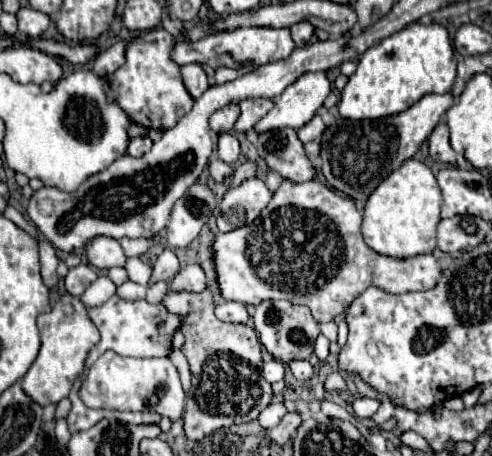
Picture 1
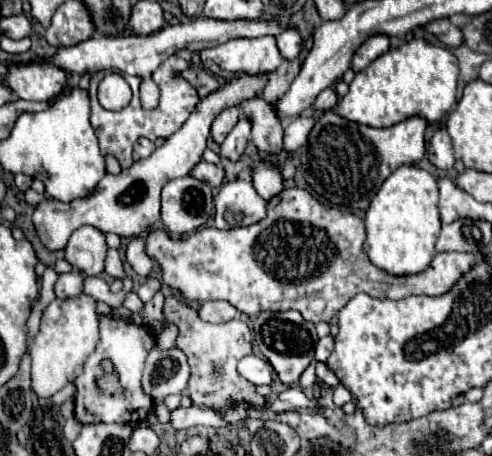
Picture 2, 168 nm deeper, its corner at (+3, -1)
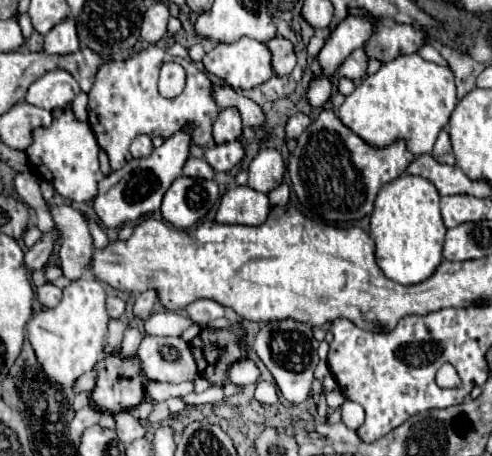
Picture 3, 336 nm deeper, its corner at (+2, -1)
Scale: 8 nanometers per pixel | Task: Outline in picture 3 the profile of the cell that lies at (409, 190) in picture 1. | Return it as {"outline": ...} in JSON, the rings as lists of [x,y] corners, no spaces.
{"outline":[[[406,173],[394,179],[390,185],[384,185],[380,195],[376,197],[374,213],[370,217],[370,235],[376,243],[378,267],[384,271],[388,279],[400,285],[416,285],[416,283],[426,281],[442,263],[442,247],[444,247],[444,235],[446,235],[446,227],[440,215],[440,195],[436,187],[424,177],[406,175]]]}

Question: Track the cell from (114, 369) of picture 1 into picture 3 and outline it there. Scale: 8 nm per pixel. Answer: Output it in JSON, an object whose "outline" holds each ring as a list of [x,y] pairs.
{"outline":[[[146,335],[140,343],[138,355],[146,365],[148,379],[152,381],[182,383],[198,377],[198,367],[190,353],[190,345],[180,337]]]}

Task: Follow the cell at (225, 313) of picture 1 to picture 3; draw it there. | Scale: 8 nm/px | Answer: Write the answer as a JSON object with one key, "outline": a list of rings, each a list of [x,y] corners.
{"outline":[[[198,299],[186,305],[186,311],[188,311],[188,317],[198,325],[206,325],[224,317],[224,307],[212,299]]]}

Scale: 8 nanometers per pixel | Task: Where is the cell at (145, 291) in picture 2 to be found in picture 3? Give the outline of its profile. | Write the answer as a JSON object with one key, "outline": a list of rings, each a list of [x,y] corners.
{"outline":[[[146,291],[146,293],[140,293],[134,301],[134,317],[136,319],[148,319],[152,315],[152,307],[156,303],[156,293],[154,291]]]}

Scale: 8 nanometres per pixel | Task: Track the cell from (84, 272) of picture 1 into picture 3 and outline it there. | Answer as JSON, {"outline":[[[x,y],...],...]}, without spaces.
{"outline":[[[46,283],[42,287],[36,289],[36,299],[38,299],[38,305],[44,307],[44,309],[50,309],[54,305],[58,305],[58,301],[62,299],[62,289]]]}

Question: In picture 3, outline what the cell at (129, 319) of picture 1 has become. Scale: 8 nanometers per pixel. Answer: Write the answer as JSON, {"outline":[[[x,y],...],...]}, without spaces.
{"outline":[[[120,353],[108,355],[96,365],[98,383],[92,401],[104,413],[134,409],[144,397],[144,375],[136,359],[126,359]]]}

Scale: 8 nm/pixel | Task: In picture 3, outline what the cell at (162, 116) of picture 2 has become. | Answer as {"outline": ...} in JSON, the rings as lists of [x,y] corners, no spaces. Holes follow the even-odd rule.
{"outline":[[[148,45],[124,61],[102,63],[88,99],[88,123],[98,145],[108,153],[112,171],[124,167],[132,139],[142,133],[168,139],[182,127],[192,125],[192,143],[206,147],[212,137],[212,123],[218,117],[218,105],[212,97],[212,83],[206,73],[200,73],[190,61],[168,55],[162,45]],[[166,61],[176,61],[186,69],[186,87],[174,99],[164,99],[158,93],[158,73]]]}

